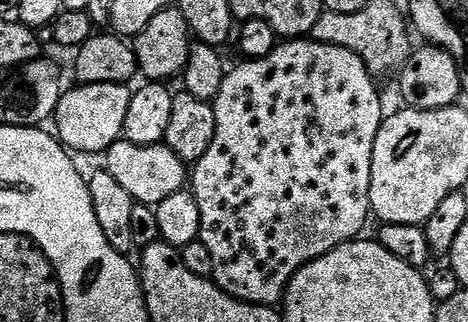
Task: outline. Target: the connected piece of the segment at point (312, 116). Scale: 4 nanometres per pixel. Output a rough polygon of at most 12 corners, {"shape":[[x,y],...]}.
{"shape":[[312,37],[231,67],[193,164],[234,299],[364,234],[385,118]]}

